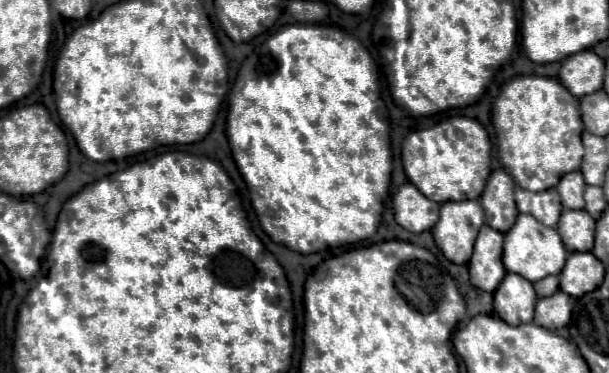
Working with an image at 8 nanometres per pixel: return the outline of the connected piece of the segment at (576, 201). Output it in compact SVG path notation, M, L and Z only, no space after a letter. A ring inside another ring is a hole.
M573 171L573 173L563 175L557 185L563 207L565 209L583 209L585 207L585 199L583 199L585 187L587 187L587 183L585 183L581 171Z

